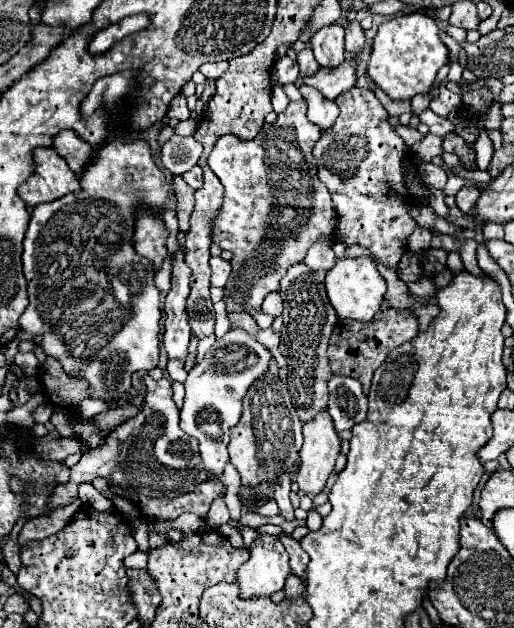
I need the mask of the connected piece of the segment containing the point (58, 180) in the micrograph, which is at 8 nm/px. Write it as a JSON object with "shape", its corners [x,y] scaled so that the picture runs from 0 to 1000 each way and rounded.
{"shape":[[[72,237],[68,263],[68,279],[33,301],[33,311],[56,333],[154,304],[150,279],[134,269],[126,253],[111,247],[107,237]]]}

